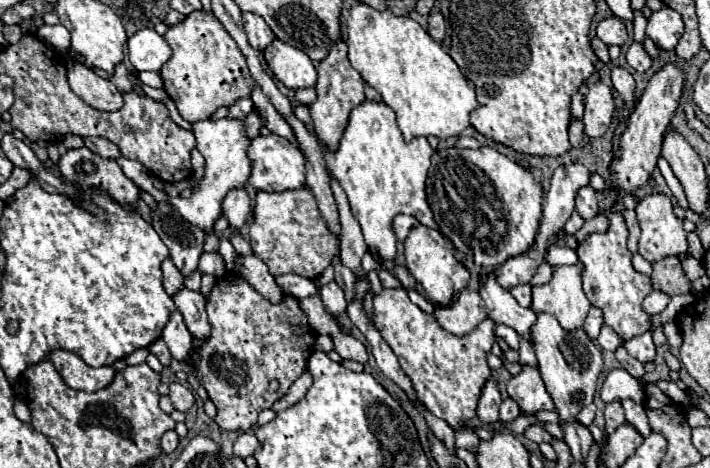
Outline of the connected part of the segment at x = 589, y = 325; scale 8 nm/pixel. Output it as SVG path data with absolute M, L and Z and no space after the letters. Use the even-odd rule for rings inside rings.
M592 306L592 308L590 308L590 312L588 312L588 316L586 316L586 322L584 322L584 326L582 326L582 328L586 330L586 334L588 334L592 340L596 340L596 334L600 334L602 324L604 324L602 310L600 310L600 308L596 308L596 306Z

